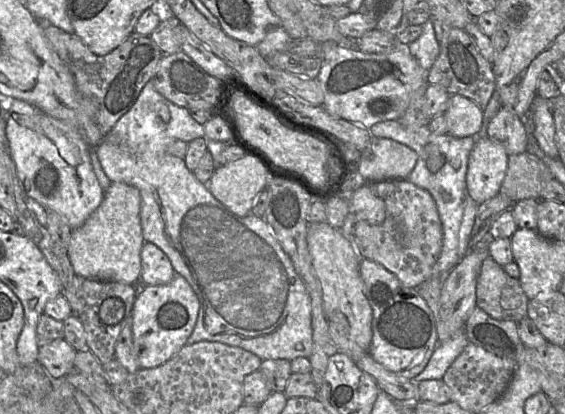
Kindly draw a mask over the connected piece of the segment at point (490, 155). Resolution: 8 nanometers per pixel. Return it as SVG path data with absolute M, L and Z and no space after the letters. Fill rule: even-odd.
M488 136L476 140L468 158L466 192L479 205L499 194L508 157L504 147Z

